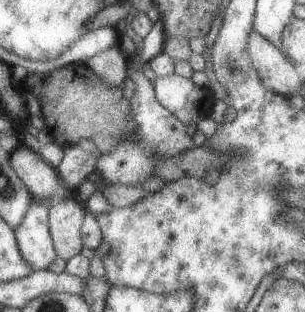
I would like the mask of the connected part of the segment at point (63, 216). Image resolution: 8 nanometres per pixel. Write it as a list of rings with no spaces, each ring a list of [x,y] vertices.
[[[62,199],[48,208],[48,229],[56,255],[66,261],[82,251],[80,227],[86,215],[85,203]]]

